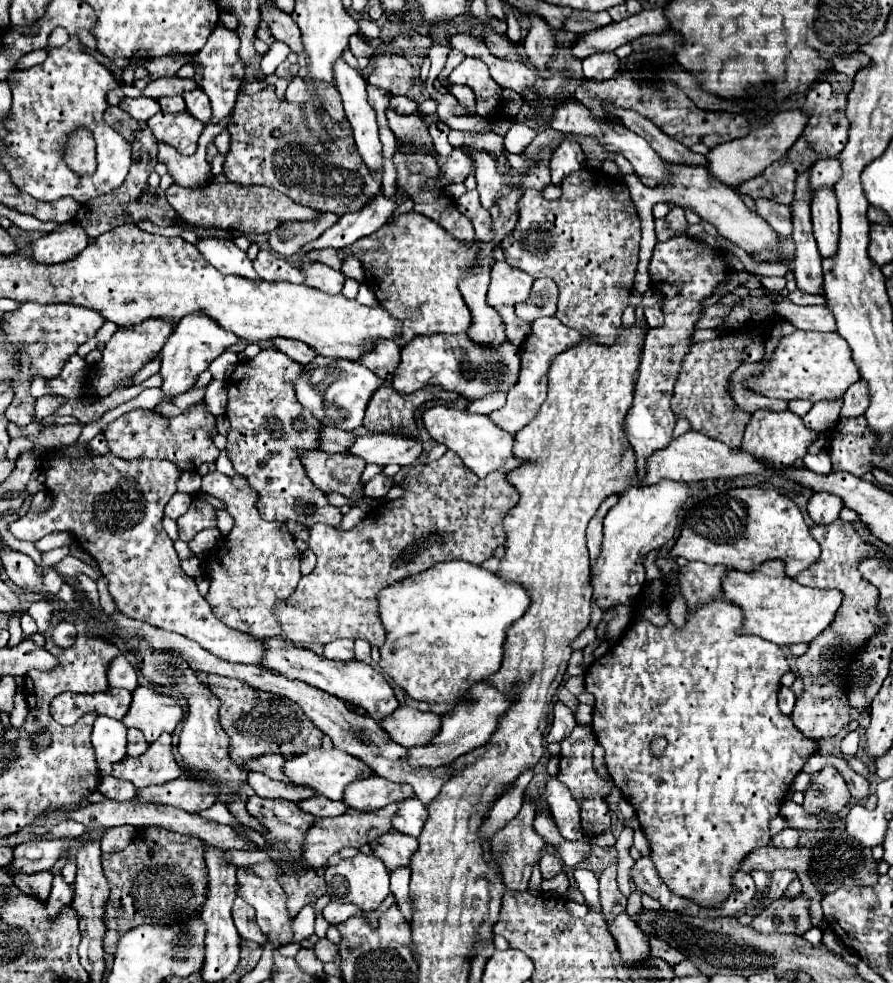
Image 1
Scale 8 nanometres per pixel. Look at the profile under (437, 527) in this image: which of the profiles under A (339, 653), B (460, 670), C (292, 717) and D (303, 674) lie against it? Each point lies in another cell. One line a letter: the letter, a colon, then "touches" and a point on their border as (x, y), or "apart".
A: touches (339, 638)
B: touches (404, 579)
C: apart
D: touches (289, 640)

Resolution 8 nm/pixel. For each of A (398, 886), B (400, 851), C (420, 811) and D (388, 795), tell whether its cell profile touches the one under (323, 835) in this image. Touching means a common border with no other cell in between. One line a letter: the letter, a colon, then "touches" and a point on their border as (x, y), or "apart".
A: apart
B: touches (380, 836)
C: touches (393, 815)
D: touches (372, 810)

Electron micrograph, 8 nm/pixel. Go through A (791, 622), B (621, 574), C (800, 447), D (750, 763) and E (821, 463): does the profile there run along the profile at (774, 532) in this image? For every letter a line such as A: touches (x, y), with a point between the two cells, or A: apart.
A: touches (762, 563)
B: touches (679, 527)
C: apart
D: touches (708, 563)
E: apart

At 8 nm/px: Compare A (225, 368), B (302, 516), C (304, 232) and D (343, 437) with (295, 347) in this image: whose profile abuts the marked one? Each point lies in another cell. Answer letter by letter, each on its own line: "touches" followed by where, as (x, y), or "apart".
A: apart
B: touches (287, 355)
C: apart
D: apart

